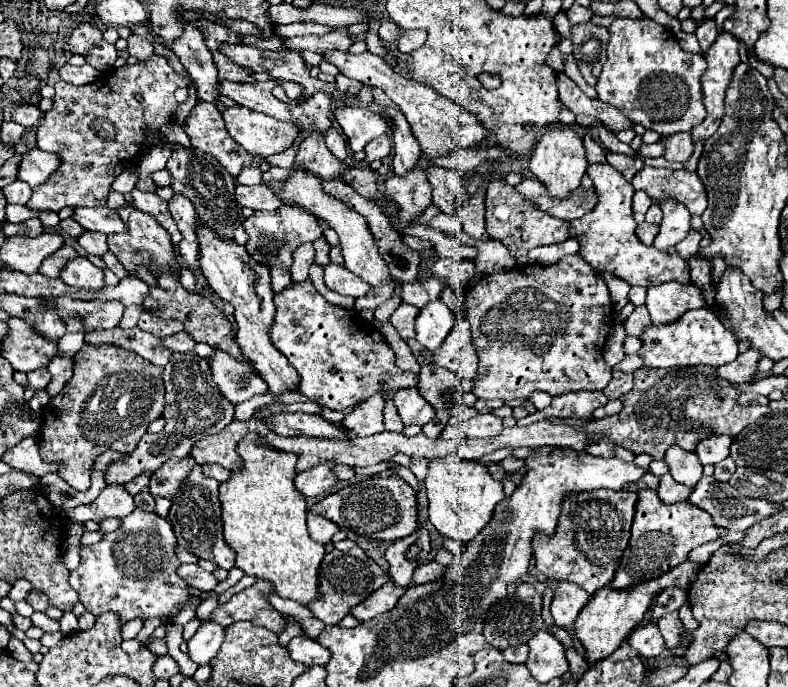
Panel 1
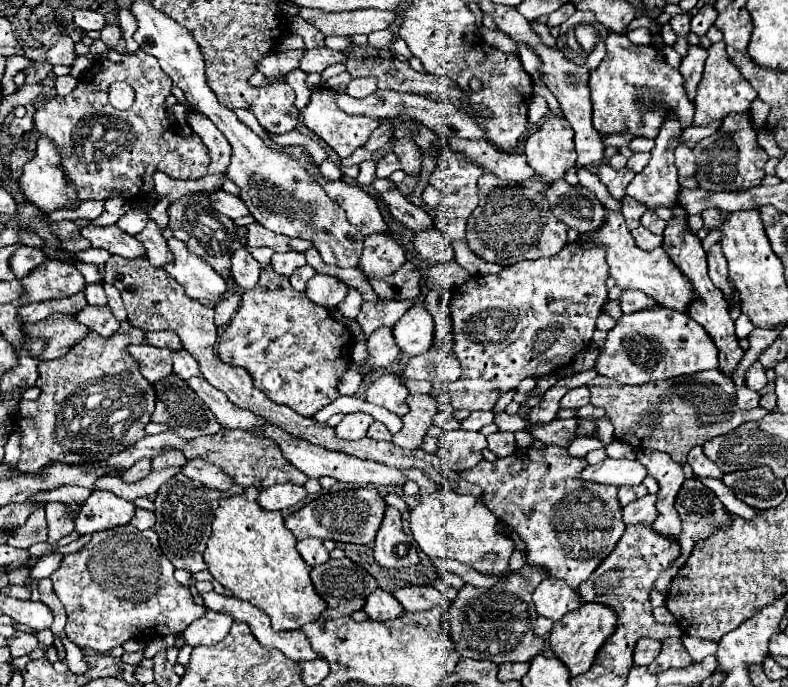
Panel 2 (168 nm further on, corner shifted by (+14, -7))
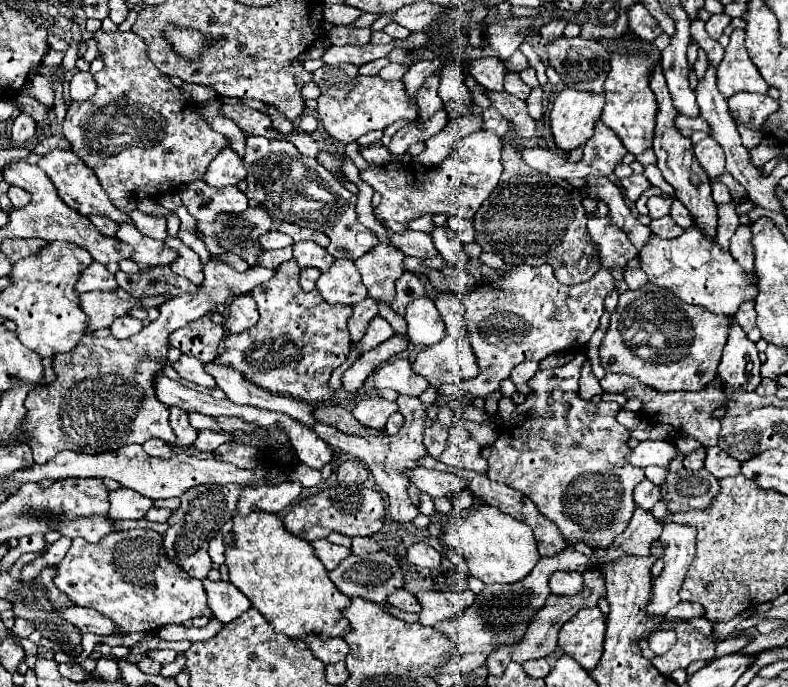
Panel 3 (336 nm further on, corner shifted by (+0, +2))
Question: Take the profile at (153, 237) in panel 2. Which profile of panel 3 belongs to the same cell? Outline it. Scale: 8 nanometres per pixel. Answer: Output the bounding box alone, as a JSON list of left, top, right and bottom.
[164,237,204,285]

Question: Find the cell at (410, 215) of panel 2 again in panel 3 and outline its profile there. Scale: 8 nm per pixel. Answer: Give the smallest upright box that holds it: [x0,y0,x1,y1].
[430,227,470,267]

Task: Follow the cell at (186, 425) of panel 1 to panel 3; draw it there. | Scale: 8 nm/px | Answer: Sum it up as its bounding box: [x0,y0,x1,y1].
[216,417,256,433]

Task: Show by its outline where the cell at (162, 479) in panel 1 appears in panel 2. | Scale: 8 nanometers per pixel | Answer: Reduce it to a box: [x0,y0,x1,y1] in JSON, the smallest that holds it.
[152,450,186,470]

